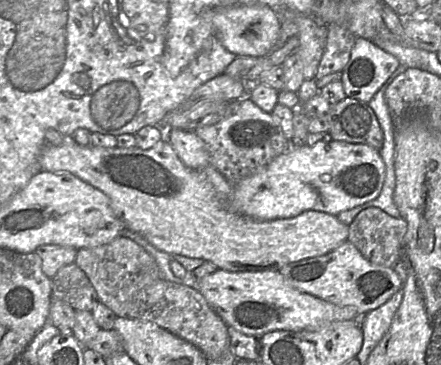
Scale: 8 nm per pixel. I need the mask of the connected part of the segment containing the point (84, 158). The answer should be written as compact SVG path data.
M165 137L149 149L46 144L40 165L46 171L70 172L100 190L109 198L111 208L126 228L143 236L158 250L171 256L203 259L222 270L279 270L286 264L327 254L348 240L349 225L340 222L335 215L320 211L309 210L292 218L269 221L241 214L232 207L233 184L212 166L202 170L187 167Z

